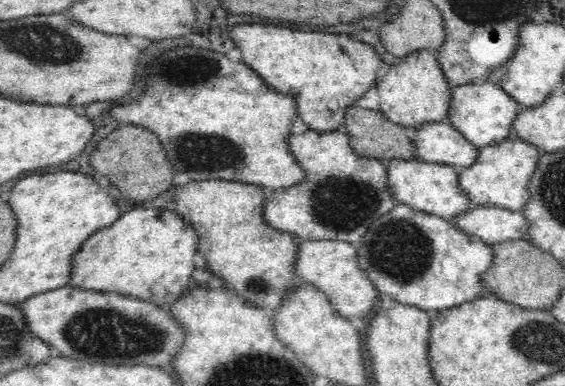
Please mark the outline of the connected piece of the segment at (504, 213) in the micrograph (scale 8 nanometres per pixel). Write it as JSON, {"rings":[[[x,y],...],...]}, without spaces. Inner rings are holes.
{"rings":[[[473,206],[453,222],[461,231],[481,238],[491,247],[508,240],[525,239],[530,229],[523,211],[512,212],[496,206]]]}

